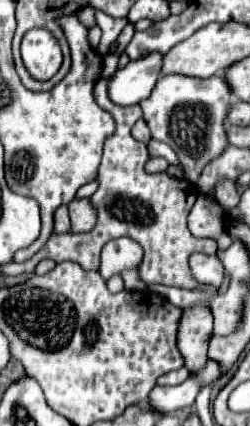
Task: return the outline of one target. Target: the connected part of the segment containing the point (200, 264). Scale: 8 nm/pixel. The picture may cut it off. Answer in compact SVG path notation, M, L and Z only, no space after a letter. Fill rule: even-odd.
M194 253L190 257L190 269L200 283L210 283L214 287L220 287L222 277L224 277L224 267L218 261L216 255L204 255L204 253Z

